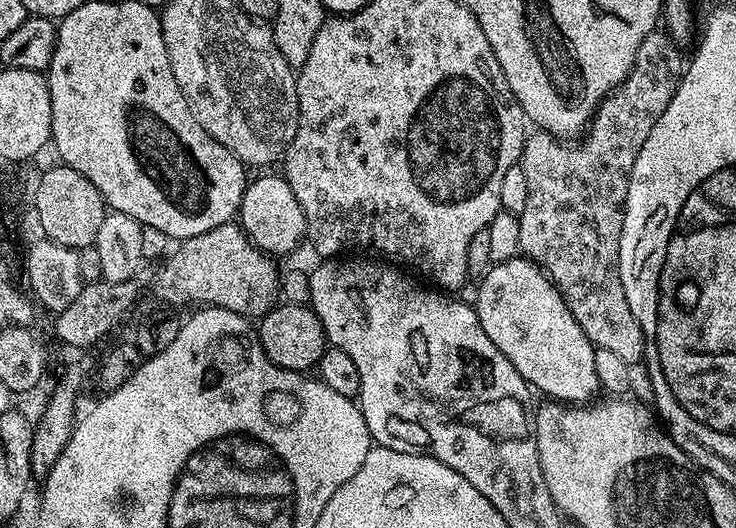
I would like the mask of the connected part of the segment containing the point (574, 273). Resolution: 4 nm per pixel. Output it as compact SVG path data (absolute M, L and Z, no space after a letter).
M667 31L650 33L642 46L638 46L630 74L596 107L592 122L583 135L561 138L539 130L529 131L518 161L522 174L526 174L527 187L526 210L518 214L520 252L548 274L592 345L619 354L628 364L644 360L644 331L630 310L630 302L626 302L626 290L622 290L620 277L620 235L628 176L638 158L638 150L642 150L642 142L650 138L654 122L662 118L662 110L670 106L670 98L674 98L674 90L680 85L682 60L680 64L680 52L676 48L679 48L677 41Z

